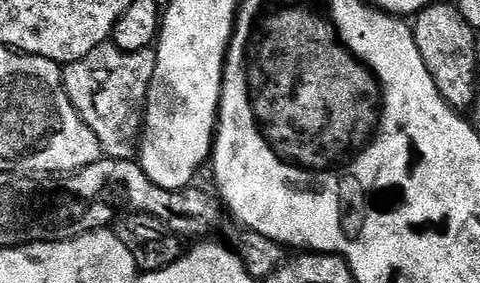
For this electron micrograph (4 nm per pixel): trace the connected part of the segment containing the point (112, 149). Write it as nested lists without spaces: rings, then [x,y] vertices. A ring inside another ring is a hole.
[[[113,42],[101,43],[92,53],[62,67],[64,89],[84,125],[96,133],[102,146],[102,154],[107,159],[134,159],[139,154],[146,117],[146,98],[150,92],[150,82],[158,64],[157,54],[153,50],[140,52],[122,52]]]

